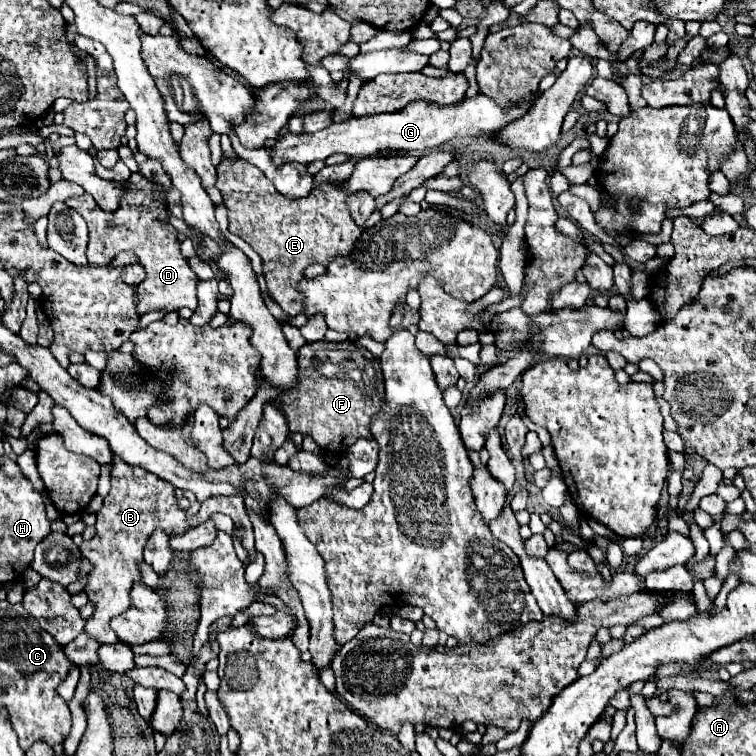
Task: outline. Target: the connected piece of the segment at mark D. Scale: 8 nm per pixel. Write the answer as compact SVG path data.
M88 193L78 197L78 209L76 209L88 223L90 229L90 241L86 249L86 257L90 265L108 265L120 251L130 249L136 253L138 261L146 269L146 279L138 287L138 313L148 311L178 311L182 307L196 309L196 285L198 277L190 269L188 261L180 253L180 241L178 231L170 225L170 211L168 203L160 201L154 209L146 209L142 213L142 207L138 211L120 211L116 213L104 213L93 197Z

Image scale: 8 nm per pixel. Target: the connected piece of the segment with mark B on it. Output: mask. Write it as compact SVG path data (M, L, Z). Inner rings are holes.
M112 457L112 489L108 497L104 497L102 509L96 513L96 535L88 541L82 541L82 555L92 561L92 573L88 575L86 595L94 605L94 615L86 621L86 633L98 639L100 643L116 643L118 637L110 629L110 619L124 613L132 605L132 585L136 581L142 583L140 563L142 549L152 535L154 529L166 531L170 537L178 537L190 529L188 517L192 517L186 509L178 507L178 499L174 495L172 485L160 481L160 477L128 465L120 457Z

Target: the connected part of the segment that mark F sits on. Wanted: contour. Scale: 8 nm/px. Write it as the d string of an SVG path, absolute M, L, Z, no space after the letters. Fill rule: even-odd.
M352 341L308 343L298 351L300 385L284 397L284 413L288 417L290 433L298 431L310 435L322 451L342 455L360 437L374 439L370 425L372 417L384 405L384 379L380 361L364 347ZM340 375L340 377L328 377Z

